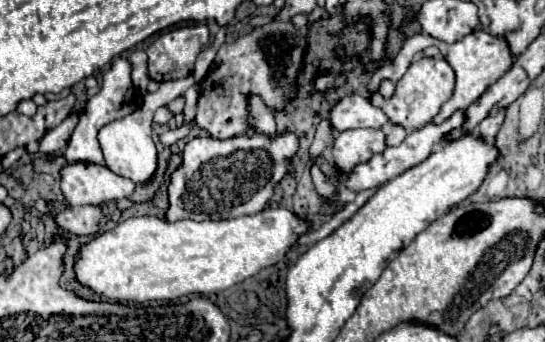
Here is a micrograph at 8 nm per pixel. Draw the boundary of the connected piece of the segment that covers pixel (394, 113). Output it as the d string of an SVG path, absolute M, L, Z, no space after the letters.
M420 57L420 59L412 61L412 65L404 73L404 77L396 83L394 95L382 97L380 93L374 93L372 105L382 109L390 117L390 123L402 125L408 131L420 129L426 123L430 123L434 119L434 115L440 111L440 105L450 99L452 89L454 89L454 81L456 81L454 71L444 59L434 61L434 57Z

